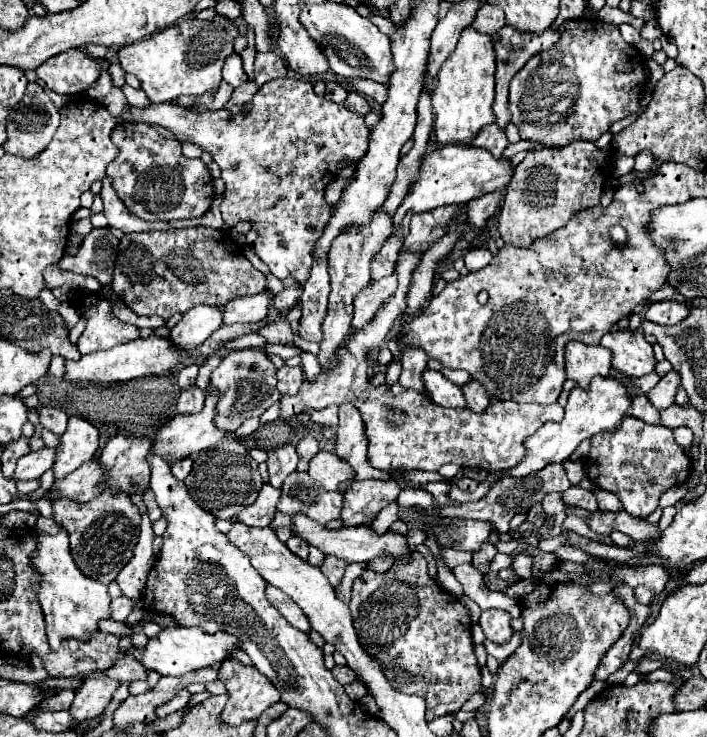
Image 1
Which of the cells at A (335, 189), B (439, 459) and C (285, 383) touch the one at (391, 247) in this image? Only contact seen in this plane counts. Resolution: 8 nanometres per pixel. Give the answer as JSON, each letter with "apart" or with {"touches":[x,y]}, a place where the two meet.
{"A":"apart","B":{"touches":[396,262]},"C":"apart"}

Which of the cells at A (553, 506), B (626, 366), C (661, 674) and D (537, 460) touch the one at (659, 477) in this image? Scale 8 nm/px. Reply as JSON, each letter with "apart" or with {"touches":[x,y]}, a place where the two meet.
{"A":"apart","B":"apart","C":"apart","D":{"touches":[609,432]}}

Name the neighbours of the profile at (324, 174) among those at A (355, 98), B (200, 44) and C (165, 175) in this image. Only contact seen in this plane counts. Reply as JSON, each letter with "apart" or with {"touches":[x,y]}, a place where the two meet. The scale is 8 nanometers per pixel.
{"A":{"touches":[353,111]},"B":{"touches":[161,102]},"C":{"touches":[134,121]}}

